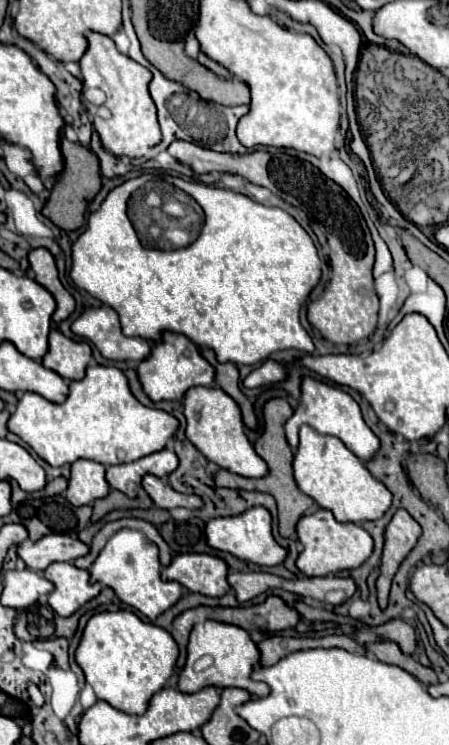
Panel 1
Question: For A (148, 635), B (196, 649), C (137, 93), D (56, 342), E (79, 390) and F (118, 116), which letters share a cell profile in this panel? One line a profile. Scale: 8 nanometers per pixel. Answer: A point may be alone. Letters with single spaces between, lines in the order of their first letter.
A
B
C F
D
E

